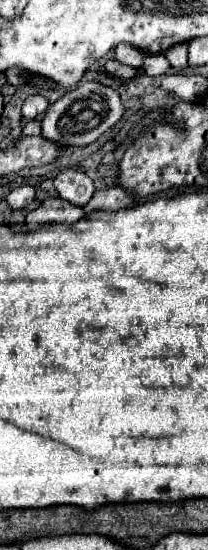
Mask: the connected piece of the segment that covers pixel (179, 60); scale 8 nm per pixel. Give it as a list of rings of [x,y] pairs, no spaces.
[[[189,43],[173,45],[173,47],[165,53],[169,65],[175,67],[175,69],[183,69],[183,67],[187,67],[187,49],[189,49]]]

